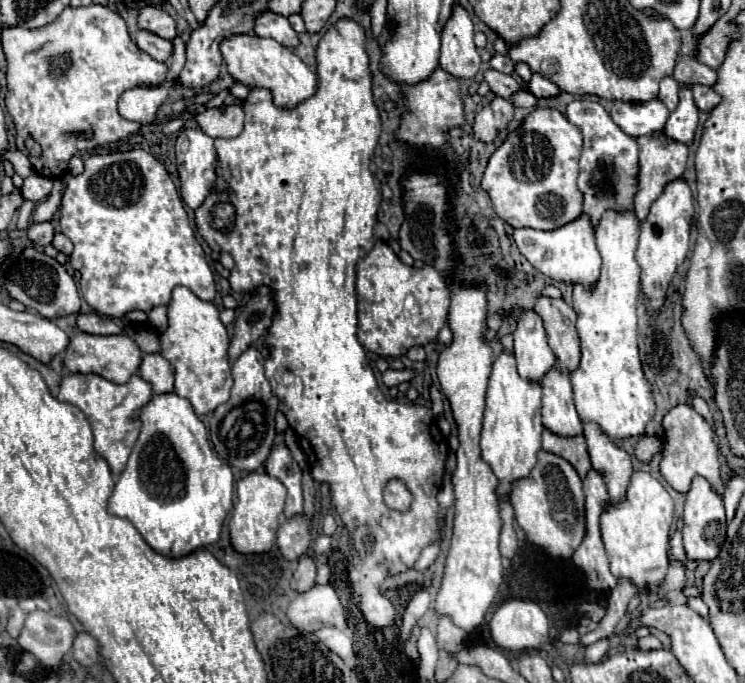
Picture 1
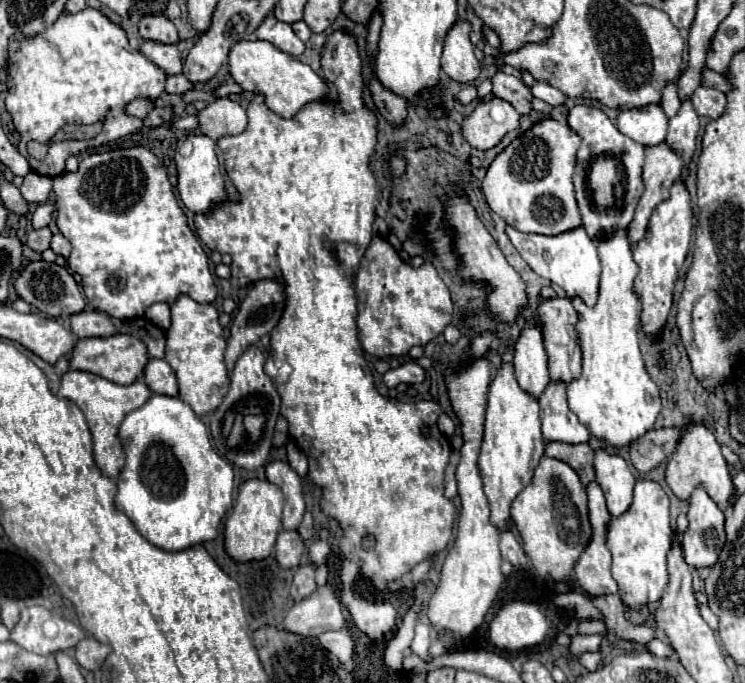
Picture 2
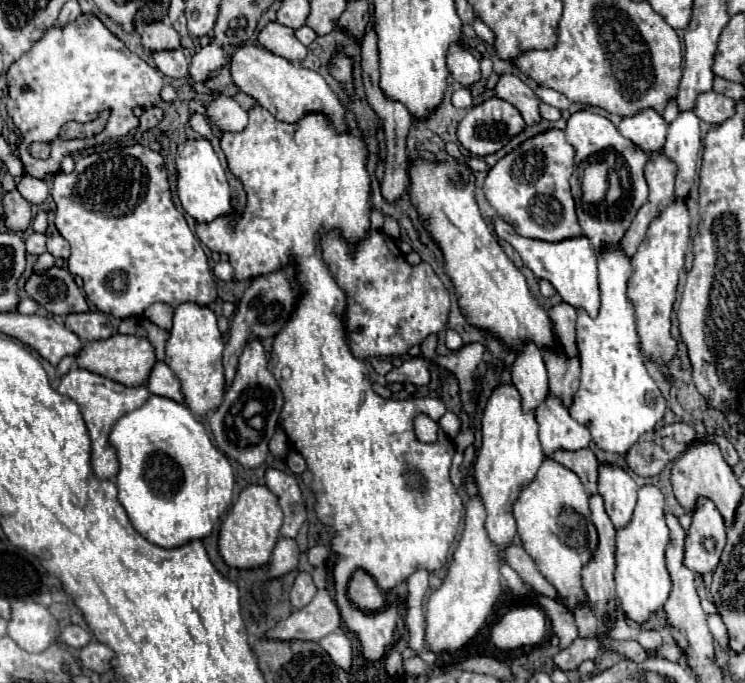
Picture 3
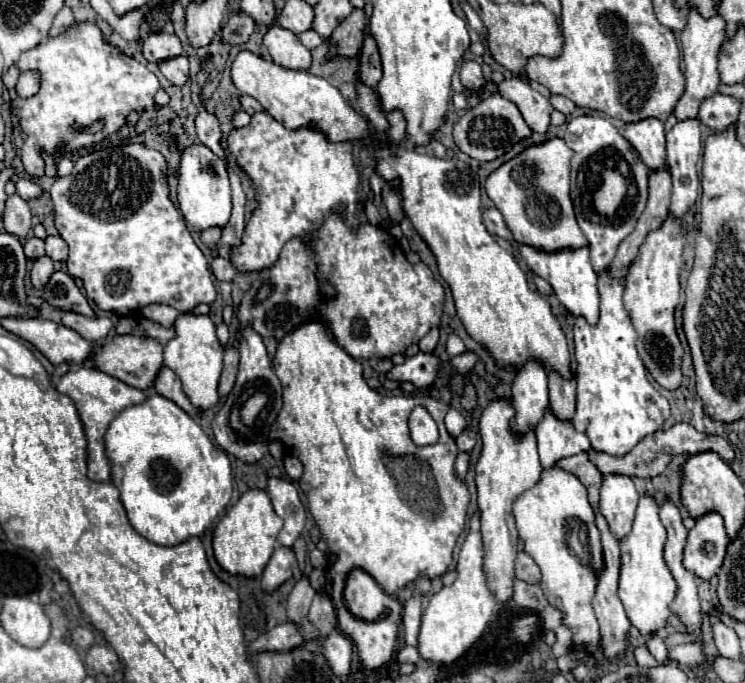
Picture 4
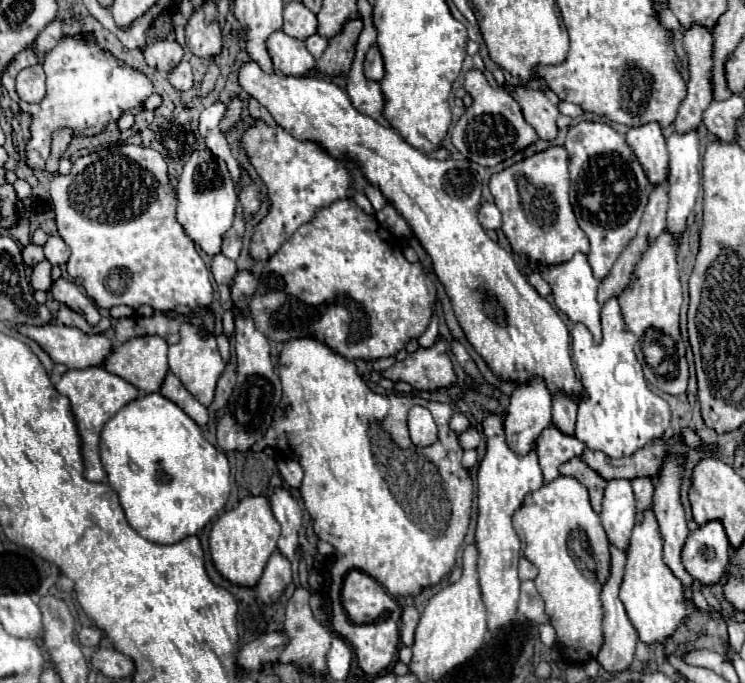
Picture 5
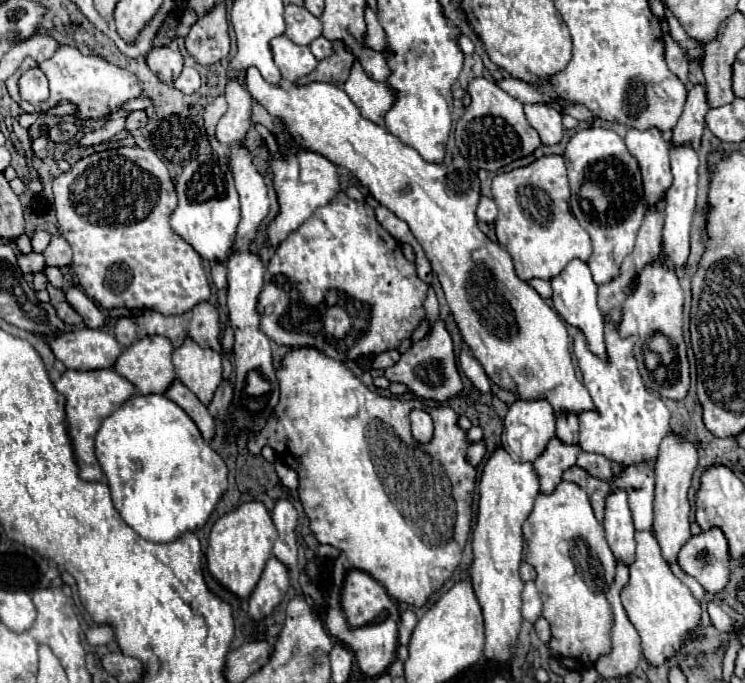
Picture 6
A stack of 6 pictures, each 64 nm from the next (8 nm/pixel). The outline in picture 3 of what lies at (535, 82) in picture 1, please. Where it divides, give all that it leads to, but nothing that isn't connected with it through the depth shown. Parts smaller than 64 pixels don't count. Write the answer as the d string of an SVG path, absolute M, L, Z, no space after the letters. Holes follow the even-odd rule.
M538 88L536 90L536 94L542 98L542 102L546 102L546 104L550 104L550 106L554 106L554 108L558 108L558 110L568 110L570 108L570 100L564 96L564 94L560 94L560 92L556 92L556 90L550 90L550 88Z

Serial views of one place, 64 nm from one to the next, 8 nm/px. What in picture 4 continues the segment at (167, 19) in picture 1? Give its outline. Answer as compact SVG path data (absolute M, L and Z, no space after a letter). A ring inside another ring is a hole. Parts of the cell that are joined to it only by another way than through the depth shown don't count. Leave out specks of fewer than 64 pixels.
M150 34L148 40L142 42L144 48L144 58L152 64L160 64L162 60L170 60L174 56L182 54L182 42L178 40L176 34Z

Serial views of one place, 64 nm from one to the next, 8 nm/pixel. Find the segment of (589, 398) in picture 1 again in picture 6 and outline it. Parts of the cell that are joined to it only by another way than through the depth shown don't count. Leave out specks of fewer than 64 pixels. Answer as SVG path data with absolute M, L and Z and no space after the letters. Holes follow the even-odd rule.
M606 322L606 352L608 352L606 360L600 360L588 350L586 340L580 332L574 336L574 352L584 376L584 386L588 388L592 402L596 406L596 412L580 414L580 448L586 452L602 454L608 460L624 466L608 484L612 486L612 490L624 490L628 494L634 528L638 532L644 532L644 530L654 532L654 464L658 456L658 446L662 438L670 432L670 424L668 424L670 412L658 394L652 394L650 390L646 390L640 378L640 372L636 368L636 360L632 356L632 346L634 346L634 338L620 338L620 334L608 322Z

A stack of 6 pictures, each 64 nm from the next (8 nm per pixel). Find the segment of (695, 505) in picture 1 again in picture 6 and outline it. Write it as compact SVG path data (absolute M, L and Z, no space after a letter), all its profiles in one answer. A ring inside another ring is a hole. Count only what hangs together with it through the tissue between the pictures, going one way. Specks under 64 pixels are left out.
M720 528L692 536L678 552L680 568L696 578L708 594L718 594L728 586L728 542Z

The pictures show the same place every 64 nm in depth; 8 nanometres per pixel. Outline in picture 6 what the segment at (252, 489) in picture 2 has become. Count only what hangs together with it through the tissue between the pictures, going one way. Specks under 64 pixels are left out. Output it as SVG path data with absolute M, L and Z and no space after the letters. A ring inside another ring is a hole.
M260 502L242 504L236 510L224 514L212 526L212 532L208 538L208 550L206 550L208 572L220 586L224 586L236 598L248 598L264 570L266 560L272 554L272 544L276 538L278 538L278 532L272 524L272 518L266 506Z

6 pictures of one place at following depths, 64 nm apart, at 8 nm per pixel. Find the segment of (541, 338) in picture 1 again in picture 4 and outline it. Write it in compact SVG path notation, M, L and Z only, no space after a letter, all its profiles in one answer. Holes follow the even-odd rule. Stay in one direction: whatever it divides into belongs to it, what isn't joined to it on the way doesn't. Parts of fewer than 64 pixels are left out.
M528 360L528 364L516 372L512 384L512 404L514 404L514 418L510 420L510 430L514 436L522 436L530 430L536 430L538 420L548 412L548 374L546 370Z

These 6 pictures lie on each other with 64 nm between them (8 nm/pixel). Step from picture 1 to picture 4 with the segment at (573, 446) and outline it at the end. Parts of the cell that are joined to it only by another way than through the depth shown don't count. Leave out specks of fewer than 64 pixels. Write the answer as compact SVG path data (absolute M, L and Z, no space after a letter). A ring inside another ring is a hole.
M576 454L570 458L562 458L558 464L558 468L574 474L588 490L588 498L592 508L598 508L598 500L600 500L600 488L602 488L602 474L598 472L598 468L588 460L588 454Z

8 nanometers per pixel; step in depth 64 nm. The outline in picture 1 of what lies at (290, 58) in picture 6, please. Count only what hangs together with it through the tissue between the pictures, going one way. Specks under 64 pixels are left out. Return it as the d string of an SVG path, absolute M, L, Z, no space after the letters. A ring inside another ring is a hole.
M270 10L264 12L258 20L256 20L256 28L254 32L262 38L274 38L276 42L280 42L286 48L298 48L300 40L298 34L292 30L290 22L284 16L276 16Z

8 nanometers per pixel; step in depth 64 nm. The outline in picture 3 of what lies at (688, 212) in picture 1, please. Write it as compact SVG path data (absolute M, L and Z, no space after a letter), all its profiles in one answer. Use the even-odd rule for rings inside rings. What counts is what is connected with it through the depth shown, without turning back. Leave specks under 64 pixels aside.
M674 200L648 228L646 238L640 242L638 252L632 256L634 272L628 284L628 296L634 300L636 320L638 320L638 336L642 354L648 360L658 360L658 364L666 364L666 360L674 360L678 352L678 342L670 334L670 318L672 306L676 302L678 274L684 266L684 252L690 238L690 218L686 204L682 200Z

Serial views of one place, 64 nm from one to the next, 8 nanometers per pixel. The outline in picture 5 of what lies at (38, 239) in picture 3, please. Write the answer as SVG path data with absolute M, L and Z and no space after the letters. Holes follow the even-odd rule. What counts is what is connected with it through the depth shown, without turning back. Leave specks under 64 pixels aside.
M30 244L30 246L26 246L22 250L22 258L24 258L24 264L26 266L36 266L38 262L42 262L45 259L42 248L40 246L34 246L34 244Z

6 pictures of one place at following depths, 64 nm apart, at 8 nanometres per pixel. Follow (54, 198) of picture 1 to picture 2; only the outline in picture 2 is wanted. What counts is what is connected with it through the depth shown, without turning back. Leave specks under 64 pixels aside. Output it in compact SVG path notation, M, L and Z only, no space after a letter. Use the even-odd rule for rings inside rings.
M40 204L36 208L36 212L32 214L32 226L34 228L44 228L50 224L50 218L52 218L52 212L54 212L54 204Z

